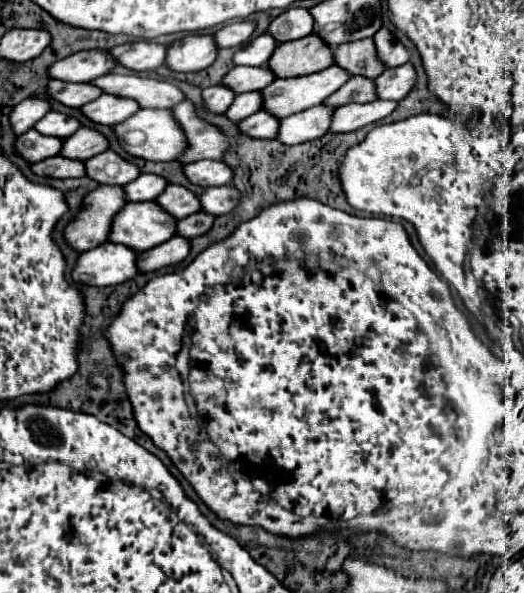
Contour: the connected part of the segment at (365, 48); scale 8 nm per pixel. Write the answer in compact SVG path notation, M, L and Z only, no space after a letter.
M373 38L357 40L351 44L341 44L339 48L335 48L335 64L349 70L353 76L361 74L367 78L375 78L383 70L387 70L387 66L377 56Z

